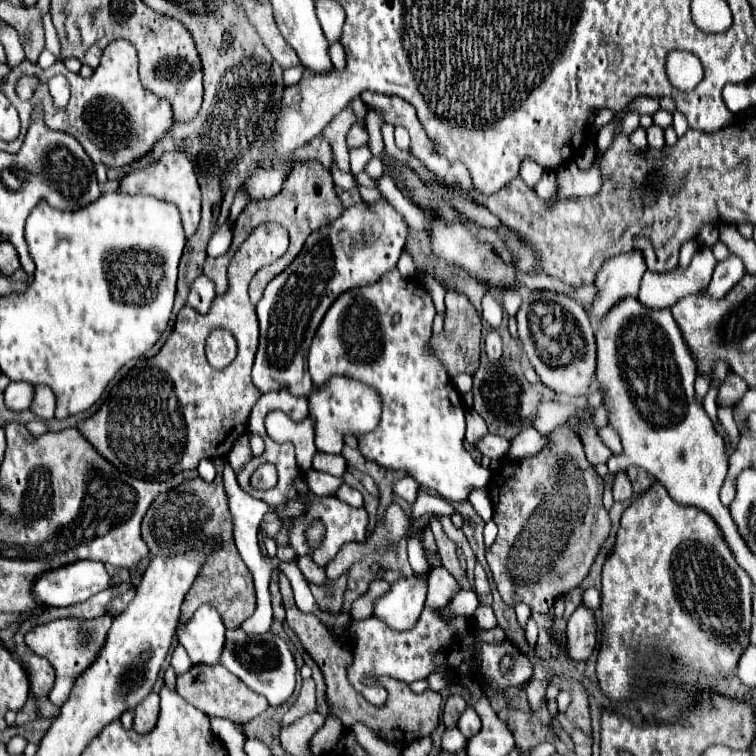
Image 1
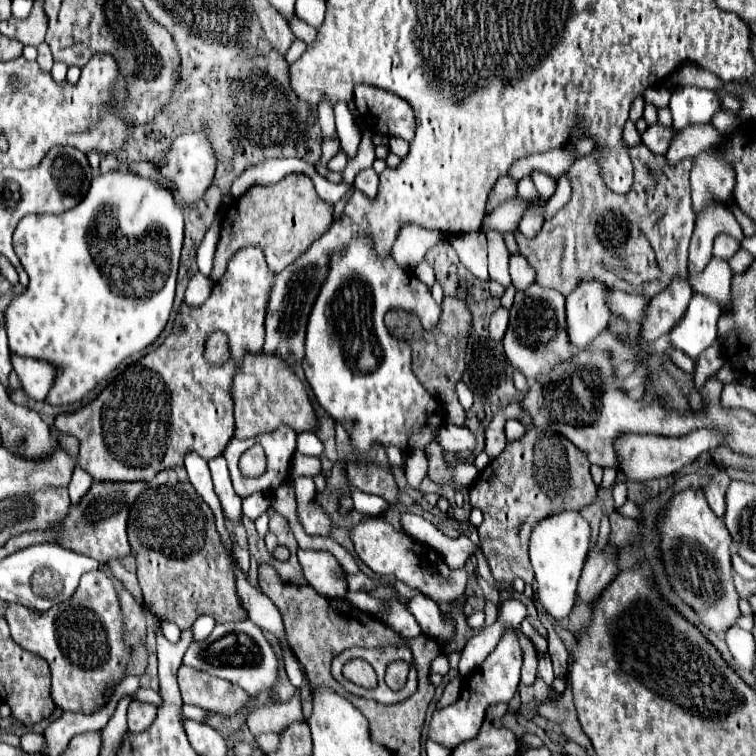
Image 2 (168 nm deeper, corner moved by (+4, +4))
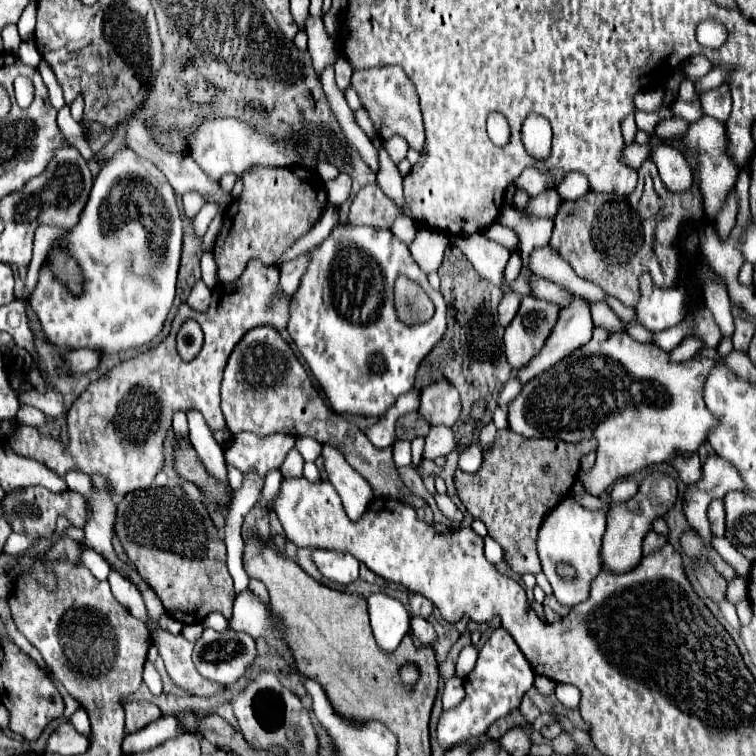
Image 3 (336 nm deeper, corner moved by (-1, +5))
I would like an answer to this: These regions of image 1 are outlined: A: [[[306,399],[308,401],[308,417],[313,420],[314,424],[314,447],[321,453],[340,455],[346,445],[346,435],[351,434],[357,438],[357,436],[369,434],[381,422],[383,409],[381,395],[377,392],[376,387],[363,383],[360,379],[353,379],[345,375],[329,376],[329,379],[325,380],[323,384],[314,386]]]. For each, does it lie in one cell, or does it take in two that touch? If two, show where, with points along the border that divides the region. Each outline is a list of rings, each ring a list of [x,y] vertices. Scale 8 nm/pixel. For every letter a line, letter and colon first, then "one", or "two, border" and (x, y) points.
A: one

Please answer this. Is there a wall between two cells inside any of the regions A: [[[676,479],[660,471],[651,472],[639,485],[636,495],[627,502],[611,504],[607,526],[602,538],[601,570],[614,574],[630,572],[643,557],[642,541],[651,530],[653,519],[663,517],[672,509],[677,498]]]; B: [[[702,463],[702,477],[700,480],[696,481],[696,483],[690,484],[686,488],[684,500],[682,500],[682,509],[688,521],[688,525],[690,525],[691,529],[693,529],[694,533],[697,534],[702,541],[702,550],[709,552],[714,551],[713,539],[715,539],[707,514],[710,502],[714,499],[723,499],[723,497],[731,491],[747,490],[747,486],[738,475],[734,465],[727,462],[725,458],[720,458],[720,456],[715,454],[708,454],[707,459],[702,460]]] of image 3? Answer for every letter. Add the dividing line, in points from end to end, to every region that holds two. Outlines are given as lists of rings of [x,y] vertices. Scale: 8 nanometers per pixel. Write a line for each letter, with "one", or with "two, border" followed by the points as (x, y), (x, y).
A: one
B: one

